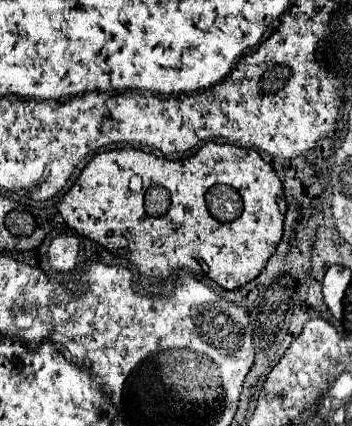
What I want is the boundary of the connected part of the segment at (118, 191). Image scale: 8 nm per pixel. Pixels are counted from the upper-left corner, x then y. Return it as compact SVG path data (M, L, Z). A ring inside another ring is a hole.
M211 141L211 143L205 143L193 157L185 161L171 161L139 149L117 149L117 151L99 153L81 171L81 183L77 177L73 187L59 199L59 203L55 205L55 211L63 217L65 225L77 231L79 235L85 235L87 239L99 243L109 251L115 251L115 253L125 251L129 261L137 267L141 279L145 279L145 289L165 281L171 273L180 269L192 269L199 273L202 269L203 275L215 281L219 287L233 289L233 287L243 287L263 271L267 259L273 255L273 251L277 249L277 243L281 241L283 217L285 217L287 205L283 199L283 185L275 169L269 163L265 163L255 149L243 149L243 147ZM151 185L163 185L171 193L169 211L161 217L151 217L143 211L143 195ZM213 185L229 185L235 191L239 191L243 199L241 215L237 215L229 223L213 219L207 209L205 193Z

